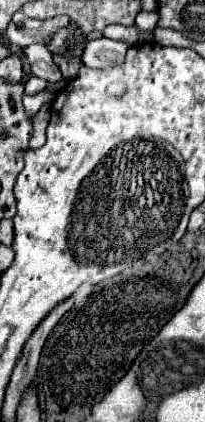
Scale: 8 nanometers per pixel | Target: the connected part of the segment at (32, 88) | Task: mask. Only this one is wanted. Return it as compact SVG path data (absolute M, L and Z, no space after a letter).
M31 77L28 82L25 83L25 93L26 94L36 94L48 86L48 82L39 77Z

